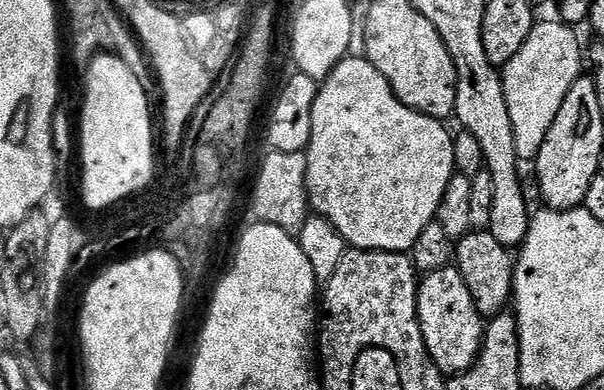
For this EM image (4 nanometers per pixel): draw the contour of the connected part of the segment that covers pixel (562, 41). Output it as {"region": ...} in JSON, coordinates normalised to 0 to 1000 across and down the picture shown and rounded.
{"region":[[[891,49],[882,64],[879,87],[873,87],[873,108],[866,108],[859,138],[853,138],[853,149],[846,149],[846,159],[839,159],[829,185],[829,208],[833,210],[833,241],[839,251],[839,292],[846,292],[846,333],[853,338],[853,385],[856,387],[856,408],[863,415],[887,413],[892,385],[899,385],[899,364],[906,364],[906,333],[912,333],[912,313],[919,313],[925,282],[932,274],[932,251],[939,251],[939,231],[945,231],[945,221],[952,221],[952,210],[965,192],[965,113],[955,105],[955,92],[944,64],[930,56],[927,49],[896,51]]]}

